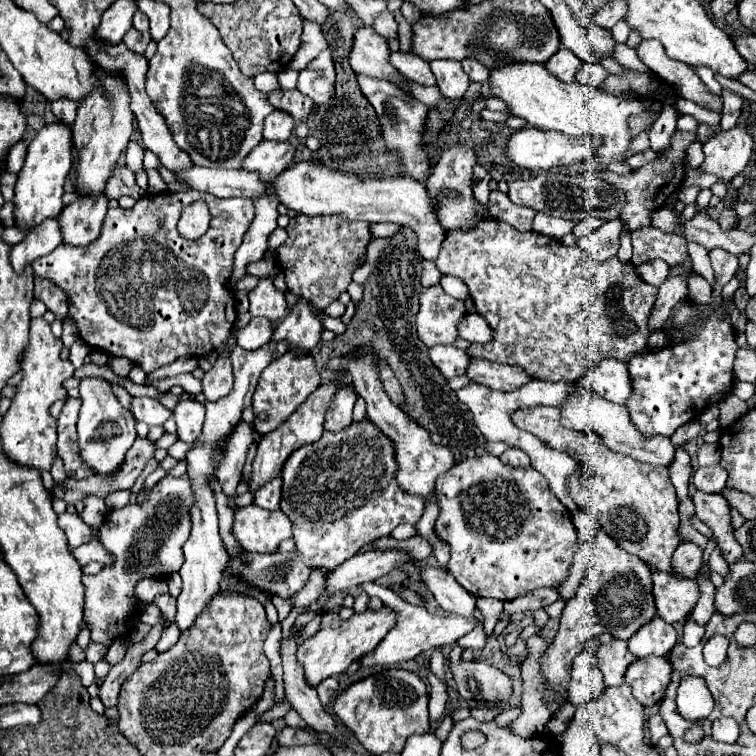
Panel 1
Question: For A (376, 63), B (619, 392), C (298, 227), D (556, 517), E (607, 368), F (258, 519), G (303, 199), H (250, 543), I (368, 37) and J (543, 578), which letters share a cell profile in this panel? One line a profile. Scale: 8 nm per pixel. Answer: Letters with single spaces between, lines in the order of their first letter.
A I
B E
C
D J
F H
G

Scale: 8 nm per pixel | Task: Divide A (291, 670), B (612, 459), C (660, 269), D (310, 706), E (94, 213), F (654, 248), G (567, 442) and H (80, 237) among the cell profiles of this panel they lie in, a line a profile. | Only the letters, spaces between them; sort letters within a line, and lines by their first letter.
A D
B G
C
E H
F

